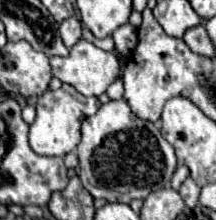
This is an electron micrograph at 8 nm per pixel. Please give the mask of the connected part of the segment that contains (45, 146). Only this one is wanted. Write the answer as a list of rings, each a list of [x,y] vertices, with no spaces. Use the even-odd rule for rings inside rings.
[[[61,85],[57,91],[47,91],[37,101],[37,117],[31,125],[29,143],[37,155],[67,155],[81,139],[81,123],[101,107],[97,97],[85,97],[71,85]]]

